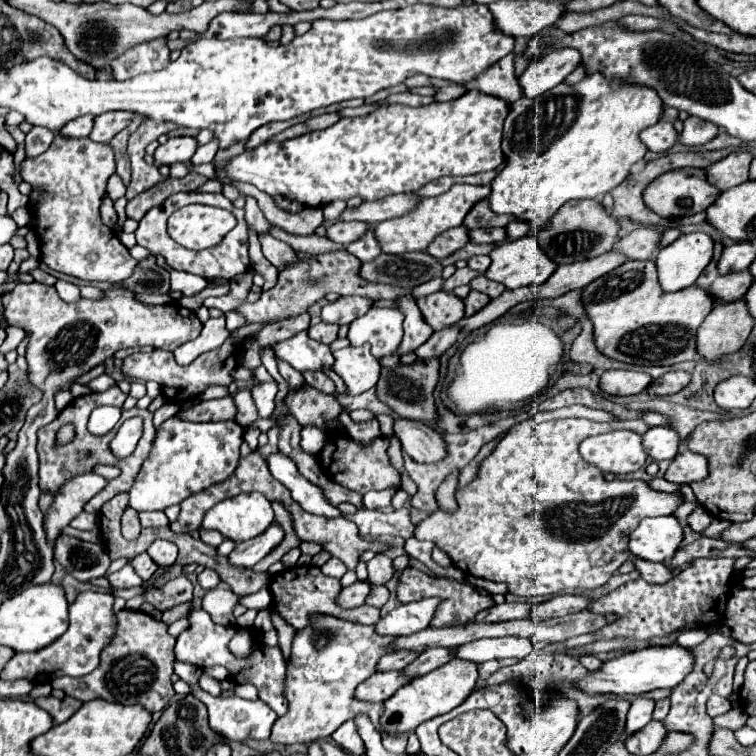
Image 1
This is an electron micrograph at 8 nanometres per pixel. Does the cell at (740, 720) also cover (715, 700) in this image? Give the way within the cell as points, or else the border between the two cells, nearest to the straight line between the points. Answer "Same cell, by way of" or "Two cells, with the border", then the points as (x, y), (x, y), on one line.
Two cells, with the border (713, 719), (716, 716), (726, 714), (733, 705)

